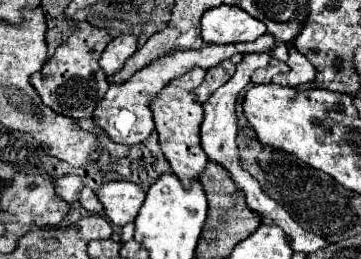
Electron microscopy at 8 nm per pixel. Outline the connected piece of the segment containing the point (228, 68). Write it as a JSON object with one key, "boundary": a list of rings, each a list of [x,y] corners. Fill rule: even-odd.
{"boundary":[[[226,59],[226,61],[222,61],[222,65],[216,65],[216,67],[208,69],[204,83],[196,89],[198,101],[206,103],[210,99],[210,95],[234,75],[234,69],[236,69],[236,59]]]}

